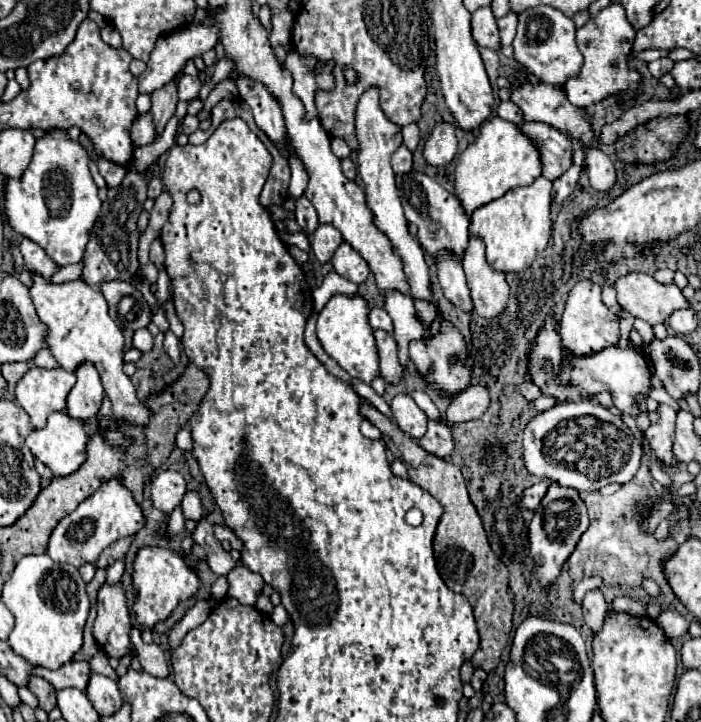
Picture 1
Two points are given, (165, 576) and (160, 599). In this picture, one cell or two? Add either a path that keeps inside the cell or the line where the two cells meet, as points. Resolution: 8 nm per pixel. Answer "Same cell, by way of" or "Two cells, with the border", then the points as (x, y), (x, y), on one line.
Same cell, by way of (161, 587)

